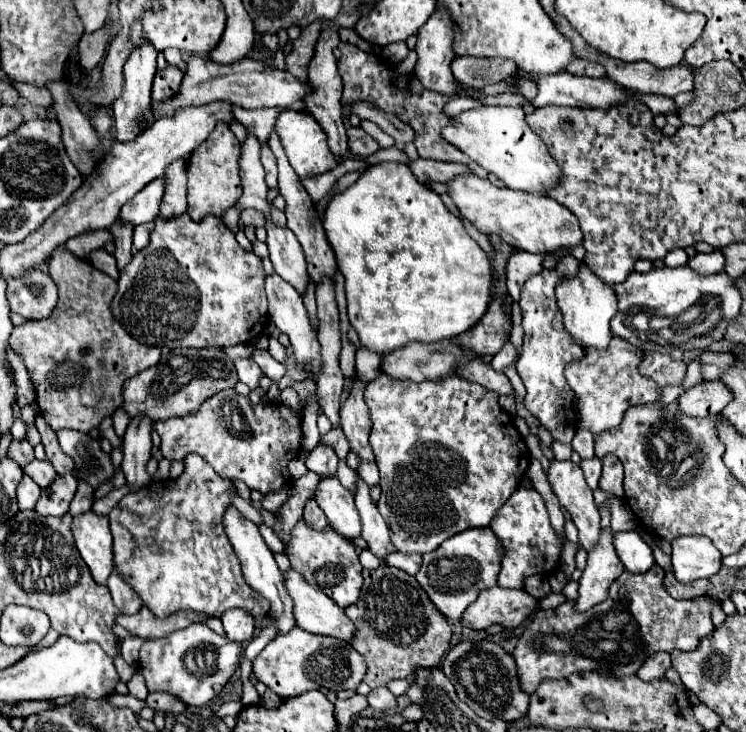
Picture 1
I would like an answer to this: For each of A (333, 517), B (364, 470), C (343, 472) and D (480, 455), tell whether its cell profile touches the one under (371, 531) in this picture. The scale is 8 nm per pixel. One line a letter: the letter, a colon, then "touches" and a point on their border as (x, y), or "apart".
A: touches (358, 514)
B: touches (363, 480)
C: touches (354, 484)
D: touches (386, 524)

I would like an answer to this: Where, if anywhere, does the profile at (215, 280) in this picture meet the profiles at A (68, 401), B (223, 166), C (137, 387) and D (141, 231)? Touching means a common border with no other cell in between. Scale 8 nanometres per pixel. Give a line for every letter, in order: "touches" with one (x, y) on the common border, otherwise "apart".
A: touches (122, 325)
B: touches (203, 218)
C: touches (197, 348)
D: touches (149, 238)

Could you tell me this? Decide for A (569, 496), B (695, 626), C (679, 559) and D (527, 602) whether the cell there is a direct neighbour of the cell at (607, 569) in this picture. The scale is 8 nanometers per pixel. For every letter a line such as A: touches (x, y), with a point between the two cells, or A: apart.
A: touches (597, 540)
B: touches (599, 602)
C: apart
D: apart

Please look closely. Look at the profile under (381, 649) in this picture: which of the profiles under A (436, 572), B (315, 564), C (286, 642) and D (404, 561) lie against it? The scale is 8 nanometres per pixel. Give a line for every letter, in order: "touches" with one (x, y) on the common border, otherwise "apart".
A: touches (430, 599)
B: touches (352, 603)
C: touches (363, 657)
D: touches (399, 568)

